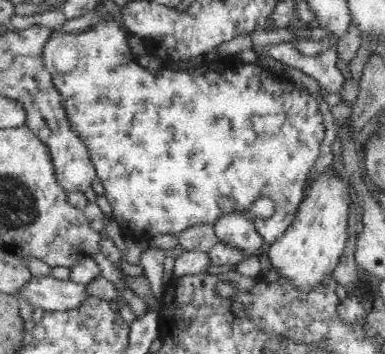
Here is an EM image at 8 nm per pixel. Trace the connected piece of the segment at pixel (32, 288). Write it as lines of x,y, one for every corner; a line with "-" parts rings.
53,276
34,277
16,293
20,303
27,302
34,309
45,311
66,311
80,307
86,301
88,294
86,284
72,280
56,279

